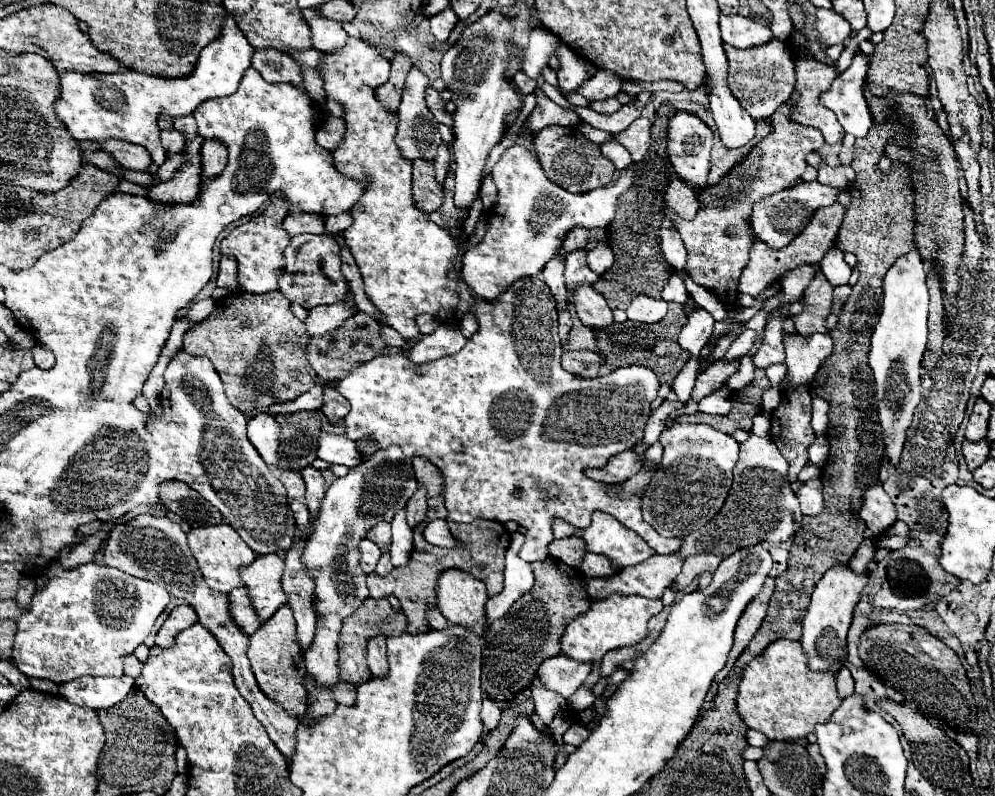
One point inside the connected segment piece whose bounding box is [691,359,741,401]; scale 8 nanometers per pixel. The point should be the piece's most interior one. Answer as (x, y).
(717, 373)

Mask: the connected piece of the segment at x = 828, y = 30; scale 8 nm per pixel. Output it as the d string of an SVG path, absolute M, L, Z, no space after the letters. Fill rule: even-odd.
M815 9L815 31L823 45L843 43L851 35L849 23L833 9Z

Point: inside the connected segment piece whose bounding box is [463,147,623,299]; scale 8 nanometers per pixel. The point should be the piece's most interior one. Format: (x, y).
(533, 215)

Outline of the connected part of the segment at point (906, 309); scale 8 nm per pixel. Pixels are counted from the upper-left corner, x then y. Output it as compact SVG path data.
M917 251L901 255L891 265L891 269L883 279L883 311L879 315L879 323L875 325L875 333L871 335L871 351L869 351L869 365L875 377L875 395L879 399L879 423L883 427L885 453L893 461L893 465L899 463L905 443L905 431L909 429L915 407L921 401L921 359L927 343L927 305L929 305L929 293L925 285L925 269L921 257L917 255Z

